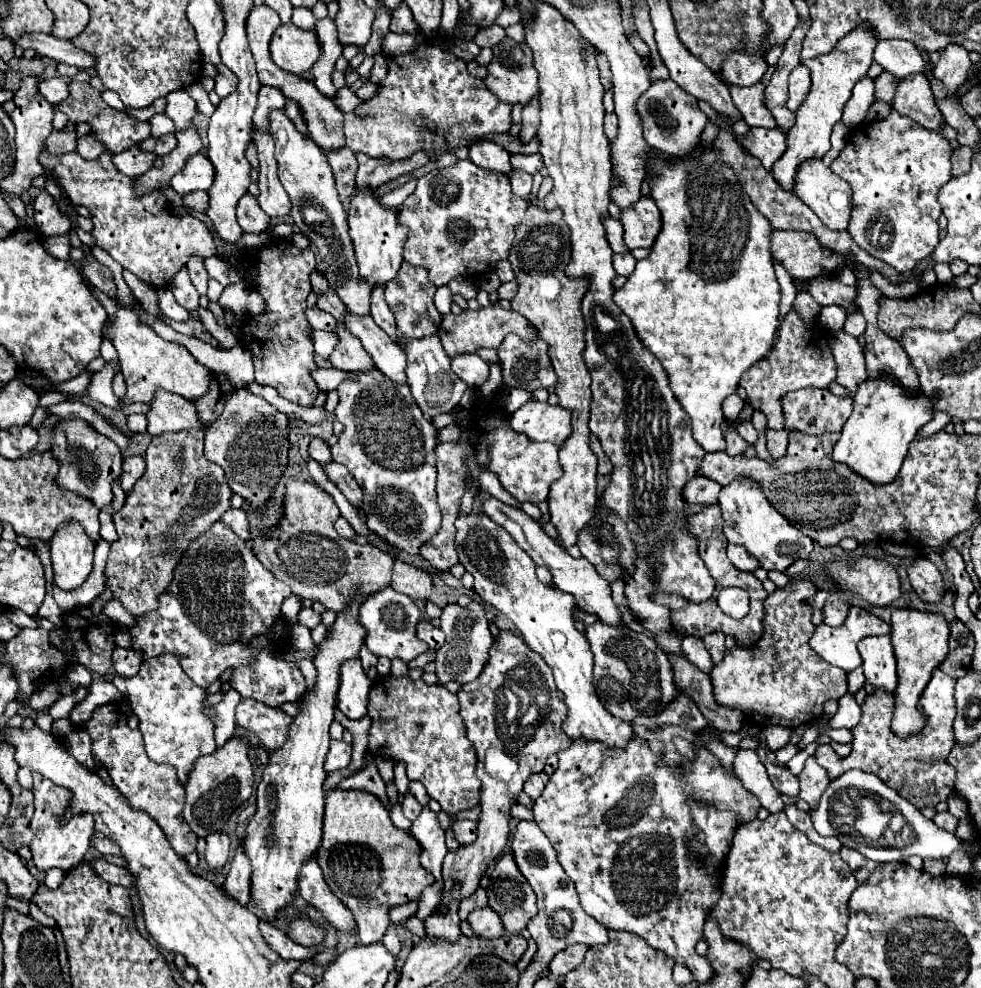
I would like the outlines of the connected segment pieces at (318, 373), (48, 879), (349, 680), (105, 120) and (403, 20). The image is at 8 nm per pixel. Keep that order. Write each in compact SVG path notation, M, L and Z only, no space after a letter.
M317 368L313 372L313 378L319 386L319 390L325 390L325 392L331 392L337 388L337 384L341 384L341 380L353 380L353 372L341 372L337 368L331 368L331 370L323 370L323 368Z
M51 868L47 874L45 874L45 884L49 888L57 888L65 878L65 872L61 872L61 868Z
M347 660L341 666L341 684L337 694L337 708L349 718L359 720L367 714L371 680L361 668L359 660Z
M69 82L69 96L55 104L55 110L61 110L69 116L71 122L79 124L79 122L89 122L91 124L91 130L97 134L97 138L105 144L107 150L113 150L115 154L119 152L125 152L125 148L131 148L131 146L137 146L141 144L141 140L149 138L151 132L149 132L149 122L139 122L135 120L133 116L129 116L127 112L119 112L119 110L113 110L111 106L107 106L103 100L101 100L101 94L89 84L89 82Z
M401 2L401 6L393 12L391 18L391 32L407 32L407 34L419 34L417 24L413 22L411 10Z

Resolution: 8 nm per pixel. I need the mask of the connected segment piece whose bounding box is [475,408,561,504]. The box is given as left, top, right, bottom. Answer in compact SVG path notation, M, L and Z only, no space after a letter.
M477 408L475 412L479 442L487 444L487 456L489 456L487 470L497 474L501 486L521 504L523 502L539 504L547 500L549 486L553 484L553 480L557 480L557 476L561 476L561 464L557 460L559 448L549 442L538 443L529 440L525 434L513 432L513 428L509 428L507 418L493 418L487 414L489 412L485 408Z

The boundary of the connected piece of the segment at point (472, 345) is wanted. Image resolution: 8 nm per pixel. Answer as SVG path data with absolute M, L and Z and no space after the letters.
M491 304L487 308L479 308L479 310L463 310L459 316L449 314L443 318L441 324L441 342L443 348L447 352L447 356L455 356L461 352L475 352L477 348L499 348L499 344L503 342L503 338L507 334L517 334L521 340L531 342L531 340L539 340L541 334L537 332L537 328L533 328L529 324L529 320L523 320L521 314L513 312L513 310L505 310L499 304Z

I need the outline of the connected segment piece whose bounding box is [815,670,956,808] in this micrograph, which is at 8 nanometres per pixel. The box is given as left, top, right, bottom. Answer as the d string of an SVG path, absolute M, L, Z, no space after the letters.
M935 670L929 684L925 686L917 710L921 712L925 726L921 732L899 738L891 730L891 720L895 712L895 696L889 692L881 692L879 688L873 694L867 694L865 702L861 704L861 720L857 726L851 728L853 742L851 742L851 754L839 756L829 744L817 746L817 762L827 770L829 778L835 780L843 772L851 768L859 768L863 772L875 772L887 786L895 788L903 798L907 798L913 806L925 808L925 806L937 806L939 802L945 802L953 792L953 782L956 772L947 764L947 754L951 752L955 740L953 740L953 720L955 720L955 698L953 698L955 678L943 674L941 670Z

